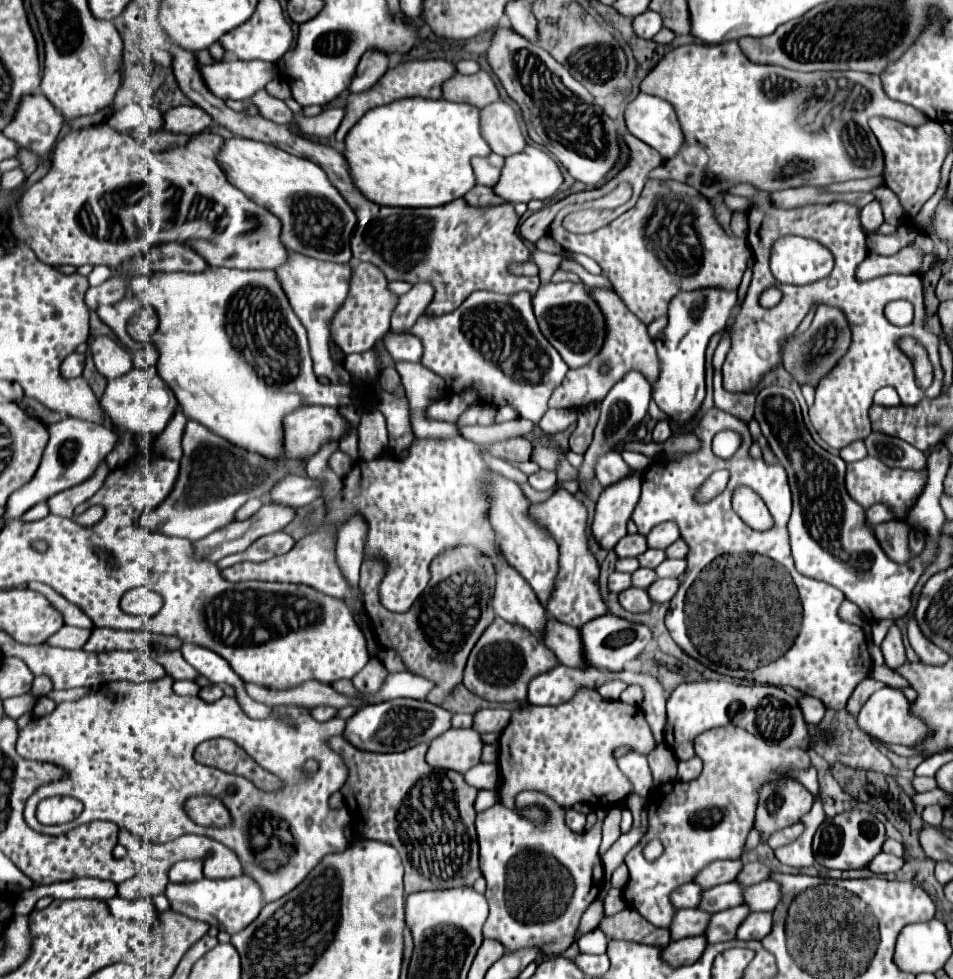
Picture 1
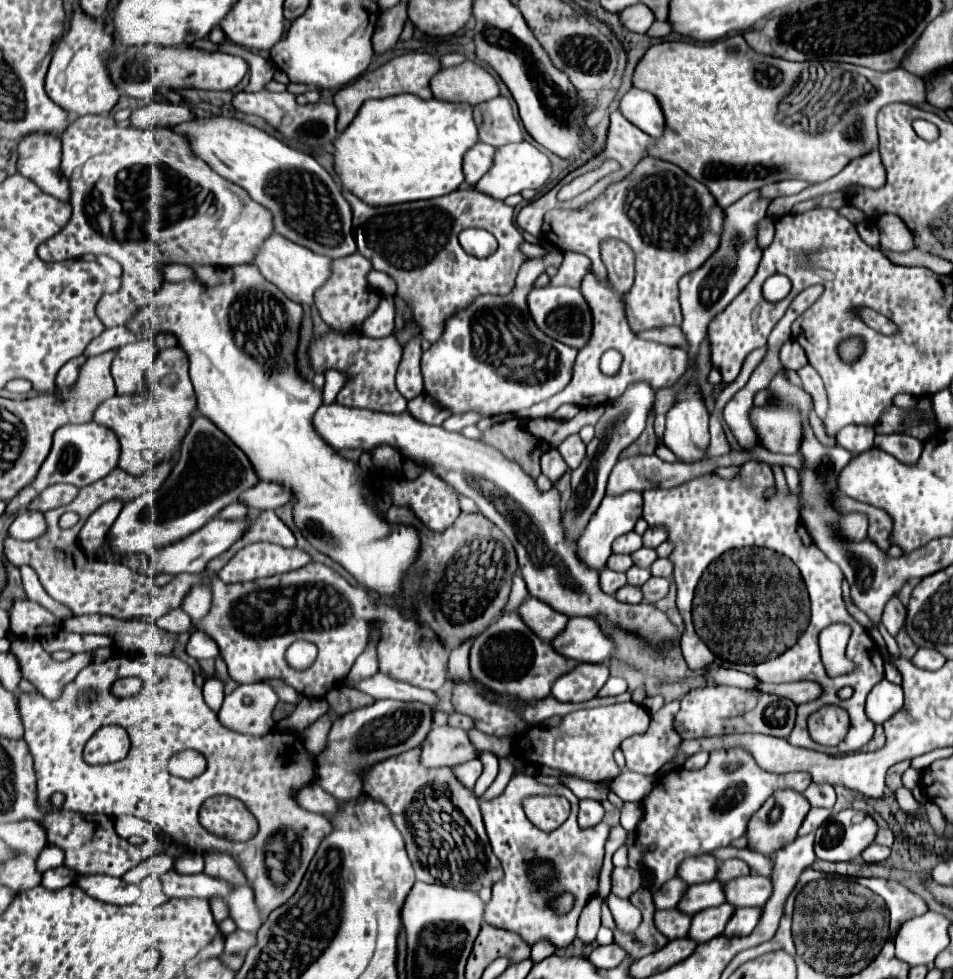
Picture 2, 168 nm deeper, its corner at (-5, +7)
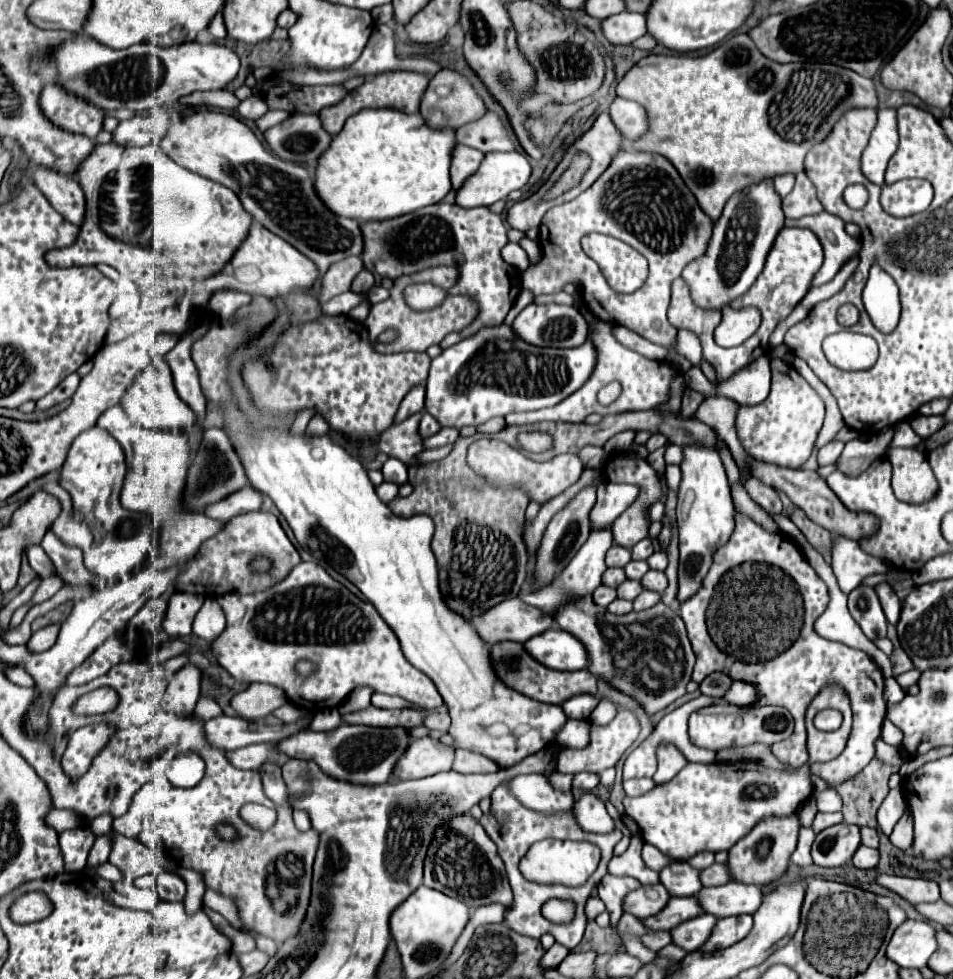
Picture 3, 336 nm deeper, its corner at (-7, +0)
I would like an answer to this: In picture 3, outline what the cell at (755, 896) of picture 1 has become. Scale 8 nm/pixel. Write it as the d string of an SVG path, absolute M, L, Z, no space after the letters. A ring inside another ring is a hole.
M731 881L723 887L703 887L699 895L695 895L695 899L705 913L723 919L731 915L755 913L763 901L763 893L759 887Z

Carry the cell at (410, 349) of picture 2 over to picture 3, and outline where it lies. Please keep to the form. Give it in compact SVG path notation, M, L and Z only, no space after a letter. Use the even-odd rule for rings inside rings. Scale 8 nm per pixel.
M419 385L419 387L413 387L413 391L405 395L405 399L401 401L401 407L399 407L393 423L405 421L409 415L423 411L423 407L425 407L425 387Z

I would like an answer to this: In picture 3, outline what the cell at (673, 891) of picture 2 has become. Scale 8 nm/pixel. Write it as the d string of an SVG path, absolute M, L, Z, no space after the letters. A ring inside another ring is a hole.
M641 885L635 891L629 891L623 897L623 913L631 913L635 917L651 917L659 913L669 901L667 889L657 885Z

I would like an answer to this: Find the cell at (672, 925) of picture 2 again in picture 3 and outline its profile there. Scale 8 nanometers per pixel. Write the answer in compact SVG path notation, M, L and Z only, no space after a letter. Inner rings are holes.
M667 931L645 933L645 935L641 937L641 943L643 943L647 949L651 949L651 951L659 951L659 949L663 949L665 945L671 943L671 935L669 935Z

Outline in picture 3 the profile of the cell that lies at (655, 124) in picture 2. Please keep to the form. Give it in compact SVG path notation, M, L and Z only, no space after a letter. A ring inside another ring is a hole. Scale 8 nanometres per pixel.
M615 97L615 101L609 105L609 115L617 131L627 141L635 141L647 131L647 113L635 101Z

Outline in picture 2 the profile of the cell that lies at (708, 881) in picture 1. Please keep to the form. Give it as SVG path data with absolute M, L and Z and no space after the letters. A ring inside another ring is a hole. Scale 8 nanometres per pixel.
M695 856L685 860L677 870L677 876L687 884L701 884L717 878L717 860L715 856Z

